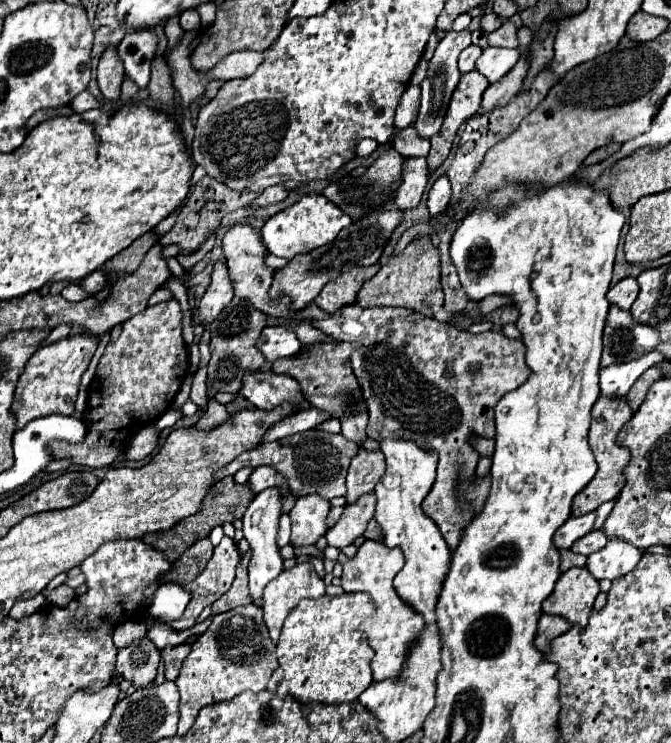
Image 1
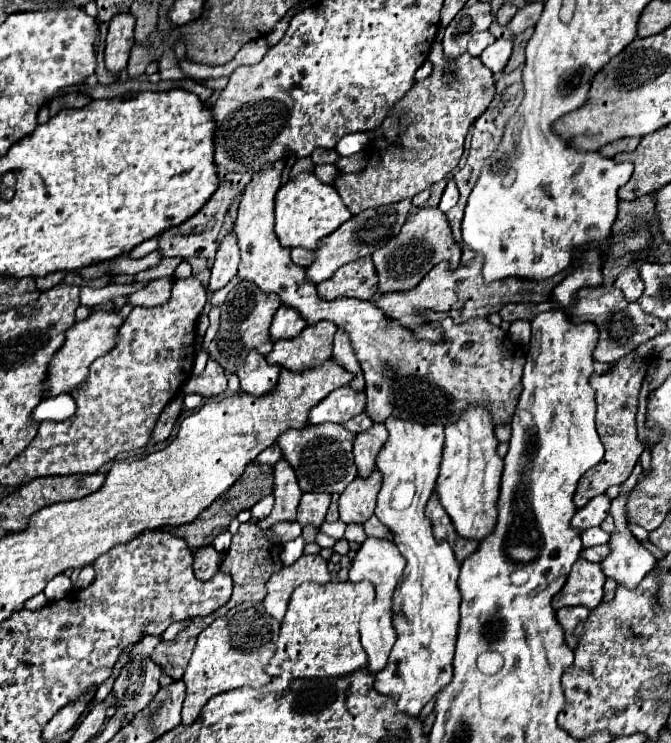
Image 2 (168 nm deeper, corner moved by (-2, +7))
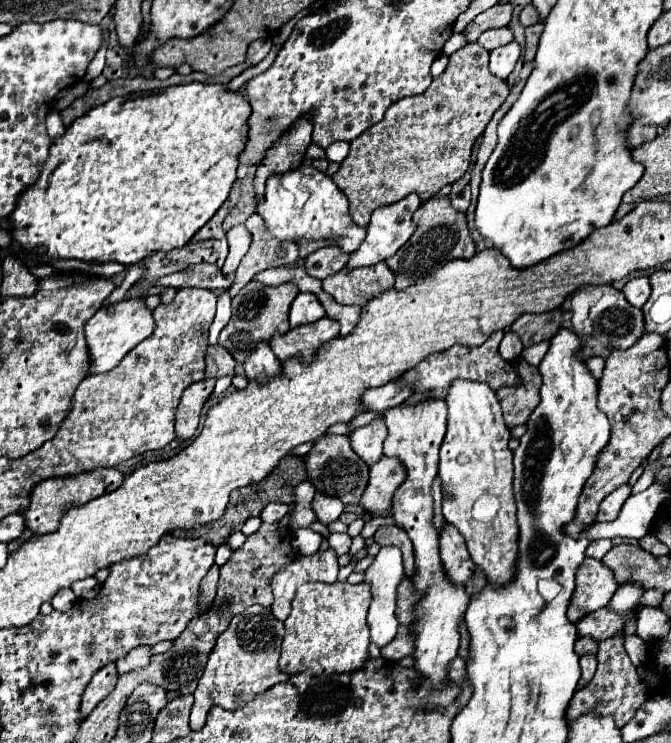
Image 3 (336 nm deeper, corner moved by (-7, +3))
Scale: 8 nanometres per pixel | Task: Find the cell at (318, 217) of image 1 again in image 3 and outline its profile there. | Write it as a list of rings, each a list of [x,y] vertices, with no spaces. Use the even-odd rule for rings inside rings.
[[[311,165],[299,167],[297,171],[285,175],[271,177],[265,187],[265,199],[257,203],[255,211],[263,217],[267,229],[279,241],[327,241],[339,247],[343,253],[349,253],[355,251],[365,237],[365,229],[355,225],[349,215],[349,203],[345,193],[339,191],[339,187],[331,181],[329,175],[317,171]]]

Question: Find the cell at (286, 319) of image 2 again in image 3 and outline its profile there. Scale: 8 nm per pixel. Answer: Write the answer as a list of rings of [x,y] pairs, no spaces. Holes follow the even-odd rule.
[[[299,293],[289,311],[289,325],[295,329],[305,323],[315,323],[321,317],[325,317],[325,309],[319,299],[313,293]]]

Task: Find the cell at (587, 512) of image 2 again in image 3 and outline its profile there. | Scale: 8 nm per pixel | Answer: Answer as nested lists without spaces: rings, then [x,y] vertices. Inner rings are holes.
[[[621,485],[619,489],[615,489],[611,495],[607,495],[603,499],[603,503],[599,505],[599,513],[597,513],[597,521],[613,521],[621,509],[621,505],[625,503],[625,499],[631,495],[631,487],[629,485]]]

